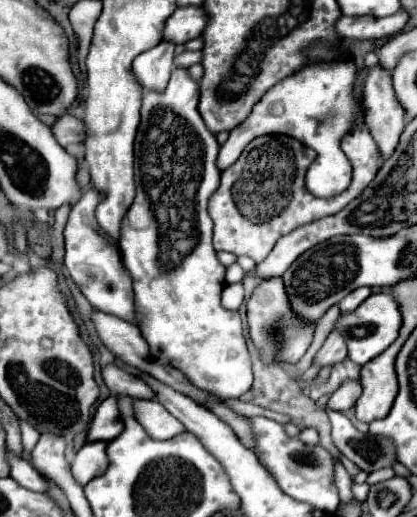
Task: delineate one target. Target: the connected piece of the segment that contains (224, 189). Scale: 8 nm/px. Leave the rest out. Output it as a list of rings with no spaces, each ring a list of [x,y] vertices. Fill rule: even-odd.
[[[364,125],[356,127],[350,135],[344,137],[342,151],[354,169],[352,183],[336,197],[318,199],[308,193],[304,185],[304,175],[316,159],[316,151],[286,135],[262,135],[248,143],[238,161],[222,171],[220,187],[208,201],[208,213],[214,221],[214,249],[228,251],[232,255],[246,255],[256,263],[262,263],[280,237],[288,235],[300,225],[344,209],[374,179],[382,159],[376,141]]]

